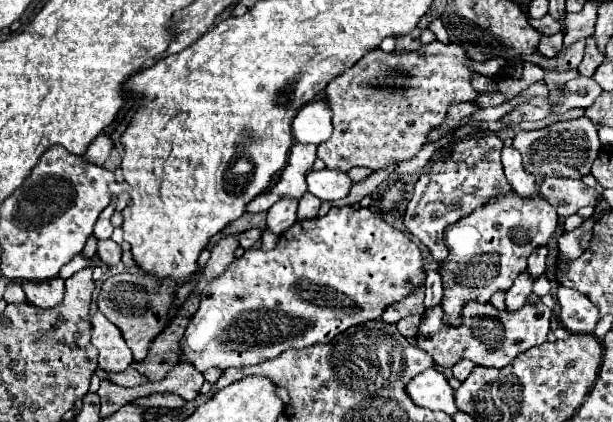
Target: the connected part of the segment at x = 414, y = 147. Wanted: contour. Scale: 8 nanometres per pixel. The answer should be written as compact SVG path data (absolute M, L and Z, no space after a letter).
M438 40L418 52L386 54L382 50L374 50L374 54L366 54L358 66L352 66L346 70L346 74L334 78L334 82L330 82L326 88L326 102L334 112L334 132L330 140L318 146L318 158L324 162L350 162L350 168L366 166L372 170L380 170L390 162L404 162L414 158L426 144L428 132L440 126L444 120L448 106L468 102L478 96L470 84L474 70L466 66L468 62L470 58L466 58L466 52L460 50L460 46L442 44Z

